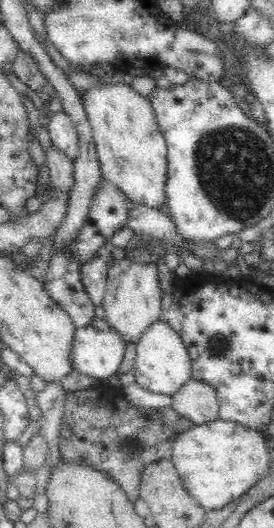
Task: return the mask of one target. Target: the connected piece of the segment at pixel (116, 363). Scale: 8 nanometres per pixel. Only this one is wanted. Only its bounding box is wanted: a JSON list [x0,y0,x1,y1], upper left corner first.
[69,319,125,378]

